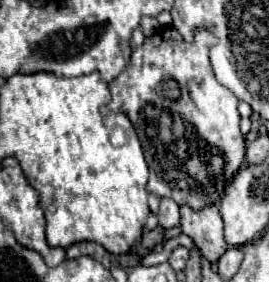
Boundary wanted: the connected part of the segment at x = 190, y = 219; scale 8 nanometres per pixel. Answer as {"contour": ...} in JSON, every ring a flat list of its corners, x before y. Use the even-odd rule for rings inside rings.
{"contour":[[181,205,181,231,199,245,201,253,211,263,215,263,229,247,223,239,223,219,217,205,209,205,201,211]]}

